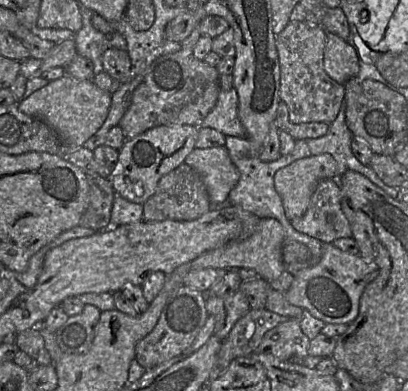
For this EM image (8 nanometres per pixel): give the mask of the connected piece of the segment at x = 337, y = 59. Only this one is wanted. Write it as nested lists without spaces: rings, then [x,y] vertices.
[[[327,33],[323,55],[325,72],[337,83],[344,85],[359,72],[359,57],[354,47],[339,36]]]

